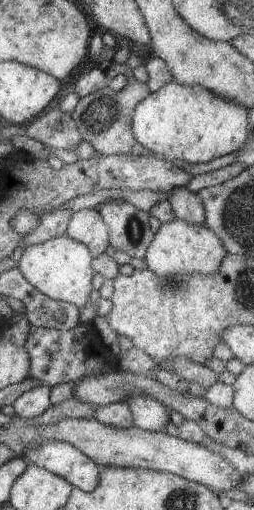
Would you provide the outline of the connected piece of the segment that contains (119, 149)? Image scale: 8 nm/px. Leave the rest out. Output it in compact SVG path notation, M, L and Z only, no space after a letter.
M111 61L107 65L104 65L103 69L106 78L109 80L118 74L124 76L126 86L119 92L114 92L114 90L110 90L110 88L106 86L106 88L96 90L96 92L79 98L78 104L76 104L70 116L80 134L81 141L84 143L88 142L96 153L104 154L104 156L118 154L141 156L150 154L148 150L144 150L144 148L134 140L131 130L131 117L134 106L137 106L138 102L141 102L150 94L147 85L135 80L134 76L132 76L132 70L124 63L118 64L118 62Z

